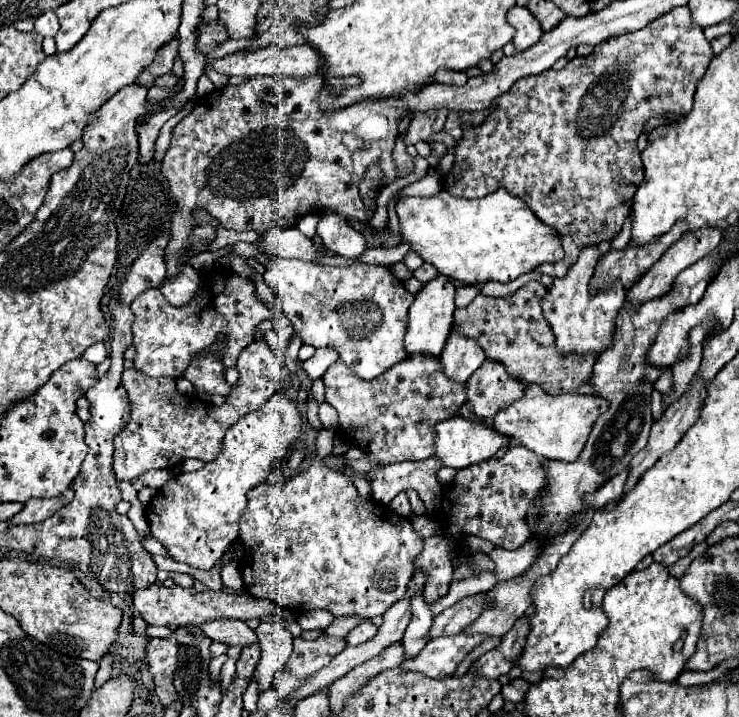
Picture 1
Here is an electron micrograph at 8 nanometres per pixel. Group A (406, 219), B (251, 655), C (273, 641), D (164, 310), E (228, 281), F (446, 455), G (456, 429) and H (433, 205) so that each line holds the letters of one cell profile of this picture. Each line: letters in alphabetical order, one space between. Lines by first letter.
A H
B
C
D E
F G

